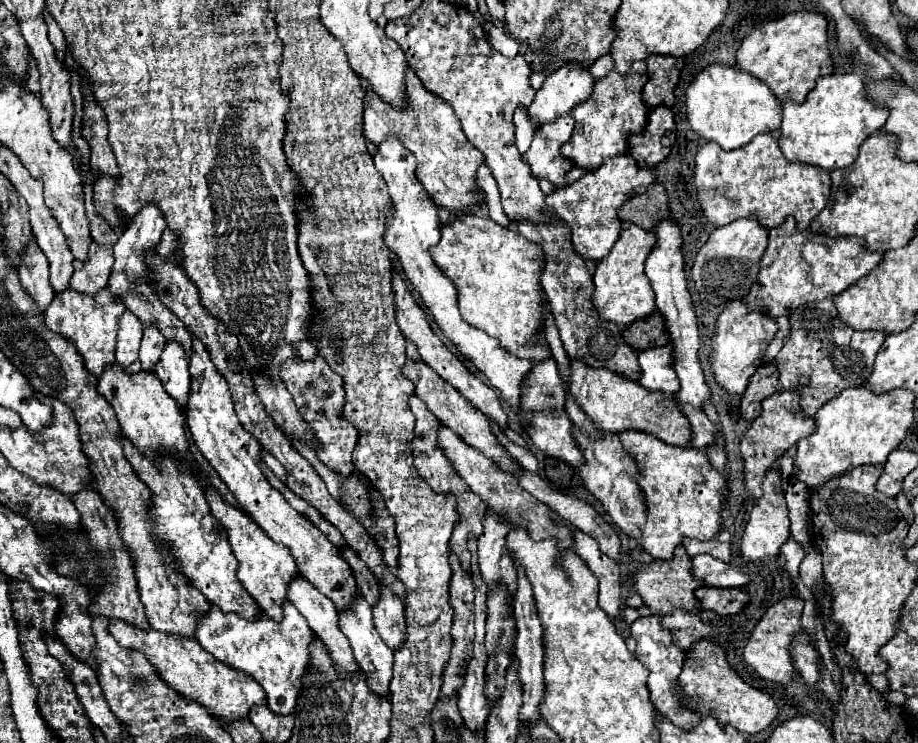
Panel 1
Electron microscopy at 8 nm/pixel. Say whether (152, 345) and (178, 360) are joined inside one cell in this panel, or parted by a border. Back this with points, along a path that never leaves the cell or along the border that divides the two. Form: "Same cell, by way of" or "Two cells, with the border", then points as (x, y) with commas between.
Two cells, with the border (153, 372), (154, 365), (156, 365), (158, 359), (160, 359), (160, 355), (162, 355), (162, 351), (165, 349), (167, 340)

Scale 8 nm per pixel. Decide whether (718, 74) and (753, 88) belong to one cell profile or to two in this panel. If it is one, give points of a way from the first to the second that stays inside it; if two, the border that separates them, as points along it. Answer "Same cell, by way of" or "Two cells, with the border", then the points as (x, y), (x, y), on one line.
Same cell, by way of (727, 86)

